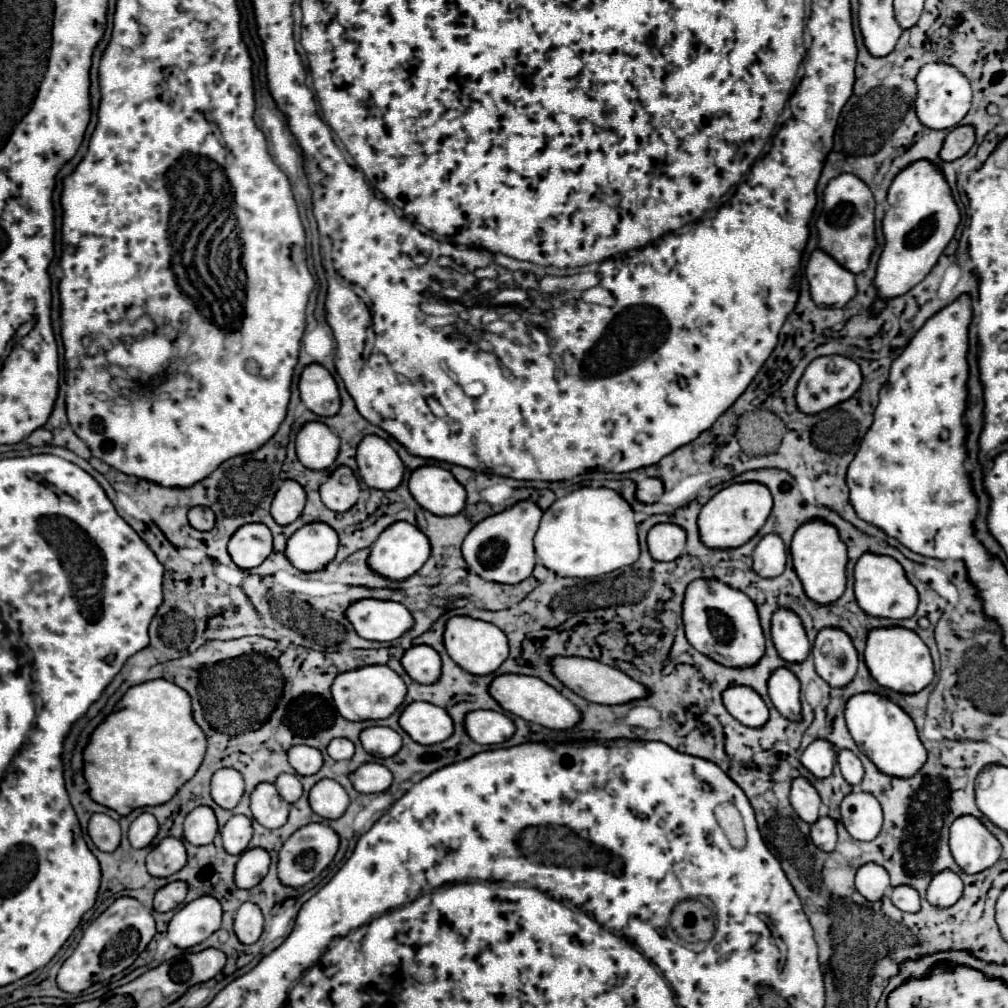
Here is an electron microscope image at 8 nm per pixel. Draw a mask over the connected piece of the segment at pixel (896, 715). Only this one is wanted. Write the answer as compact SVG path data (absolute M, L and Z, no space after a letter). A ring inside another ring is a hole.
M873 692L851 696L845 704L845 720L859 750L885 774L911 778L927 760L927 750L917 736L911 716L885 696Z

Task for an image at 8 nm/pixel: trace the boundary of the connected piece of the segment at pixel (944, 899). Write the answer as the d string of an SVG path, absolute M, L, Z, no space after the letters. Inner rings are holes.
M951 870L937 872L927 888L927 900L935 906L953 906L963 894L963 882Z

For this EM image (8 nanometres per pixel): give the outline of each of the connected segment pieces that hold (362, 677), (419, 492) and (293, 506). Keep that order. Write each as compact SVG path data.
M381 664L355 668L351 672L341 672L339 676L335 676L335 680L331 684L331 694L333 694L335 706L337 706L339 714L345 716L347 720L387 718L403 702L405 692L407 692L407 686L401 680L401 676L397 672L393 672L389 666L381 666Z
M421 466L409 476L411 496L437 516L459 514L465 506L465 488L439 466Z
M285 480L271 504L271 516L275 518L277 524L285 526L291 524L293 520L297 520L303 512L305 506L305 490L299 482L295 480Z

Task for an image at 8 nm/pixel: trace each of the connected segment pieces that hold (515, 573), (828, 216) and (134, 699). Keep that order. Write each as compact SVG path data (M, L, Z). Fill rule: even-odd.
M521 500L511 508L495 516L487 516L487 520L481 520L479 524L475 524L475 528L467 534L461 546L467 568L485 580L501 582L501 584L517 584L529 578L537 560L533 538L539 528L541 516L543 516L543 510L535 502Z
M837 176L827 184L823 196L823 214L817 222L819 228L819 246L829 256L833 256L843 268L853 274L865 272L873 250L877 248L875 236L875 200L867 184L857 176Z
M149 680L149 682L139 684L139 686L131 686L131 688L125 692L125 696L115 704L115 712L111 712L111 714L93 730L93 734L89 736L89 744L87 744L85 750L83 750L83 776L85 776L85 782L87 782L87 786L89 786L89 796L91 796L95 802L99 802L99 804L103 804L103 806L107 806L107 808L111 808L111 810L115 810L115 812L119 812L119 814L125 816L125 814L129 814L129 812L135 810L135 808L157 806L157 804L163 804L163 802L171 800L171 796L177 792L177 788L183 786L183 784L197 772L203 756L205 756L205 734L203 734L201 728L193 722L193 716L191 716L191 698L189 698L189 694L187 694L183 688L175 686L173 682L167 682L167 680Z

